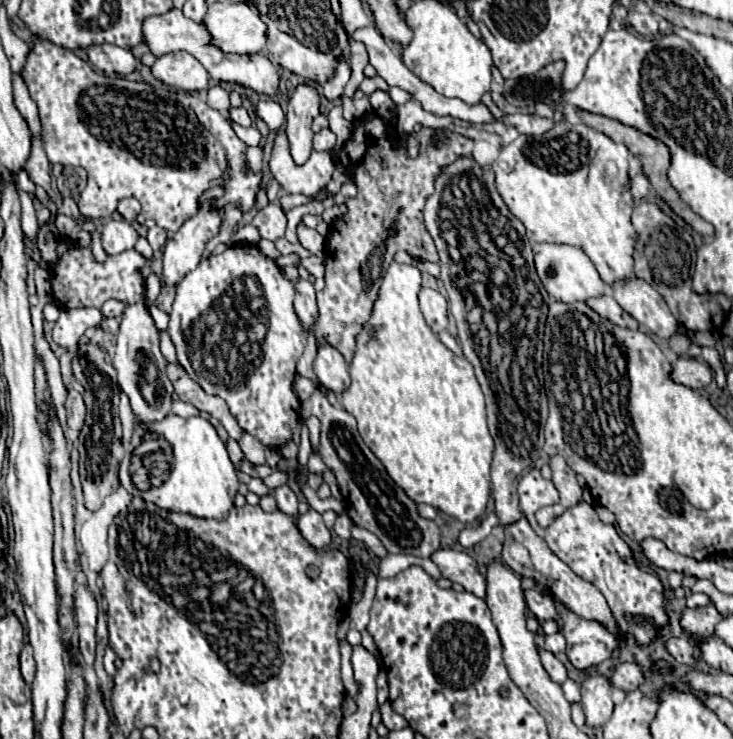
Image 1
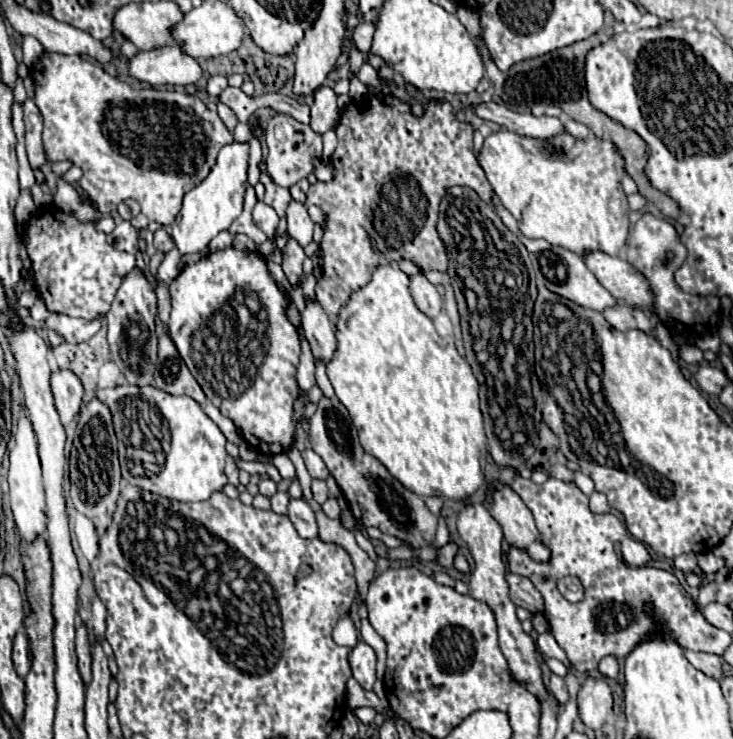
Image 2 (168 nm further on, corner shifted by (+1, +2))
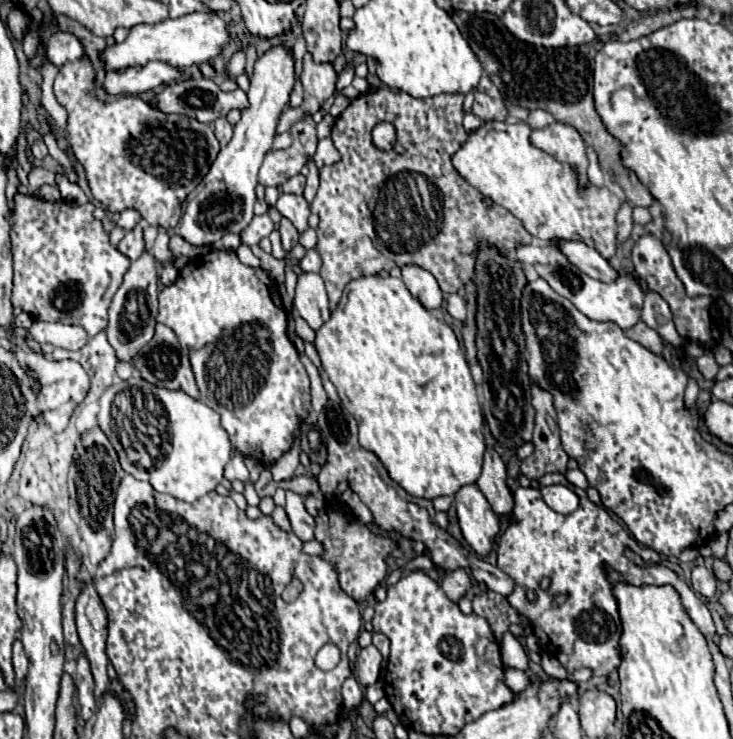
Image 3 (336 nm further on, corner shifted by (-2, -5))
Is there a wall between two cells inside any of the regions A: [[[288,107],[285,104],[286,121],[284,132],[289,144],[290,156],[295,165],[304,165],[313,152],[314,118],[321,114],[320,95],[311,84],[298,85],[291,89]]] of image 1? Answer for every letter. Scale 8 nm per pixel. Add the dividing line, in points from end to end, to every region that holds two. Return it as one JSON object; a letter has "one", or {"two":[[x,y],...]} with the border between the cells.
{"A":"one"}

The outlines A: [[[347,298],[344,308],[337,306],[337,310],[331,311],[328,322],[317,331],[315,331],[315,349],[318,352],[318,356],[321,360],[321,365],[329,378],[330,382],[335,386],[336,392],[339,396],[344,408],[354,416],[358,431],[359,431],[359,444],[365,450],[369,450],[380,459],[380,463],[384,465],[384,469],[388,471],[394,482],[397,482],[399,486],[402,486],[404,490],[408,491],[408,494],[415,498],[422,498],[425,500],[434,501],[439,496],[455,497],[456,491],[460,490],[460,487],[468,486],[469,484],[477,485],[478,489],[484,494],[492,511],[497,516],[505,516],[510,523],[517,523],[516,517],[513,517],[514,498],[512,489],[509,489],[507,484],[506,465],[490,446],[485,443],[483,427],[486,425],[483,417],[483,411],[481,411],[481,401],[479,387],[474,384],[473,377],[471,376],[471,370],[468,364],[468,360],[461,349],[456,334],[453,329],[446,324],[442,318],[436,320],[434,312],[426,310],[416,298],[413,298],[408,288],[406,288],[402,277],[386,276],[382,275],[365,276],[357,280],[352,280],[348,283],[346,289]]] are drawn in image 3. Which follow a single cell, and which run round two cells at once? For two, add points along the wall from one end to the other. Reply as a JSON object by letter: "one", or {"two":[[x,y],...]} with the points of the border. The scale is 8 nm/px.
{"A":{"two":[[488,446],[483,453],[482,467],[475,479],[475,483]]}}

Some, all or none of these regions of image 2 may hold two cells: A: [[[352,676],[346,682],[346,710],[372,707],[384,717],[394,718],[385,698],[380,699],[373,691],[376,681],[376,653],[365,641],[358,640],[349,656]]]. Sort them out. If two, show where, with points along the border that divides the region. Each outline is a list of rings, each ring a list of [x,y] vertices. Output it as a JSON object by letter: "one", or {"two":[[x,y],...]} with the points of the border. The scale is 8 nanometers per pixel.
{"A":{"two":[[351,676],[367,690],[372,690]]}}

